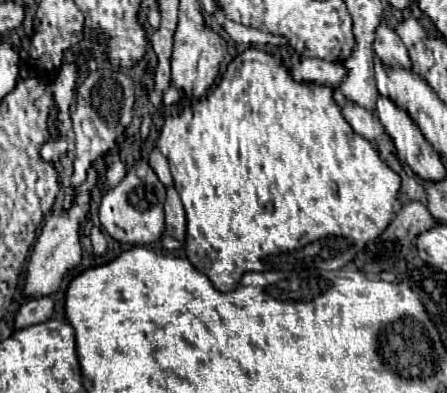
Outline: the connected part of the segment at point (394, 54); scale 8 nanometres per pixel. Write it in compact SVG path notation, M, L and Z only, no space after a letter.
M380 24L376 30L376 40L374 40L374 54L388 66L394 68L410 68L410 56L404 46L404 42L398 38L398 34L388 28L386 24Z

